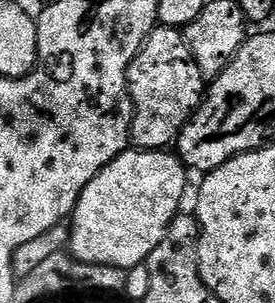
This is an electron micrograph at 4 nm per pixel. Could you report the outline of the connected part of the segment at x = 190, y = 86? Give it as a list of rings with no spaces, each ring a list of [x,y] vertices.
[[[157,27],[130,63],[128,93],[132,97],[131,144],[140,151],[164,151],[175,142],[204,100],[206,78],[178,29]]]

